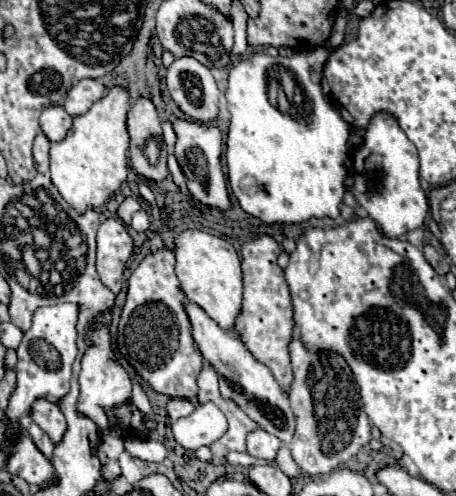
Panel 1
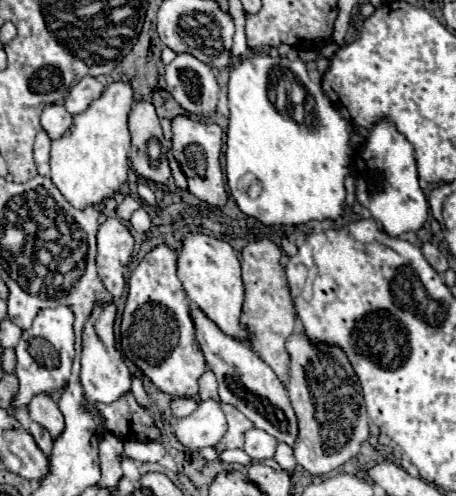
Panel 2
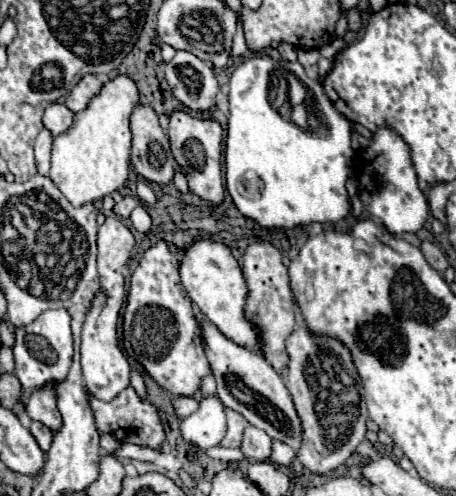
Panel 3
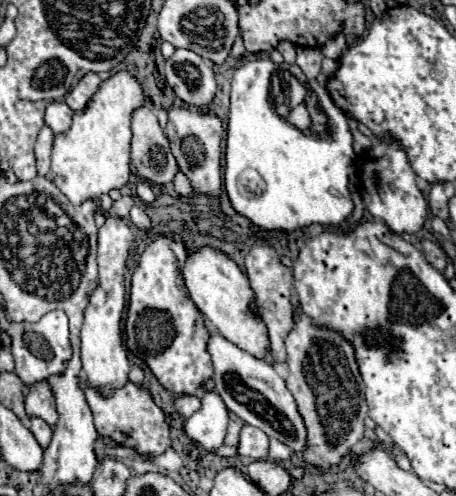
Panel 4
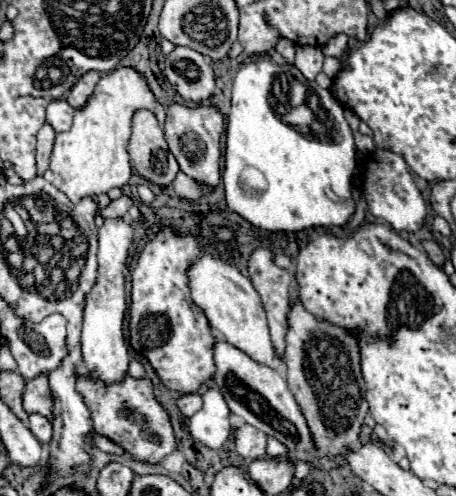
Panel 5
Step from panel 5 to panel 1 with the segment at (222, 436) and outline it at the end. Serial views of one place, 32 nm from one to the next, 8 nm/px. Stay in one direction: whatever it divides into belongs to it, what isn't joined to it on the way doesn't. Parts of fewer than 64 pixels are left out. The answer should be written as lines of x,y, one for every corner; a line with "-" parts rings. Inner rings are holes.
198,404
194,412
172,424
176,444
186,450
196,450
216,442
226,432
226,416
216,404

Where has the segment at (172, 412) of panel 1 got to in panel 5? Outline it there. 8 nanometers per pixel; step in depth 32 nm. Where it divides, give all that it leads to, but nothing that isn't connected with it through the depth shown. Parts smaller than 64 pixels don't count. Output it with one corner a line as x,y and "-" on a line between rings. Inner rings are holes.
184,394
184,396
180,396
180,398
176,400
178,410
180,410
186,418
194,416
194,414
200,410
200,404
202,404
202,398
200,398
198,394

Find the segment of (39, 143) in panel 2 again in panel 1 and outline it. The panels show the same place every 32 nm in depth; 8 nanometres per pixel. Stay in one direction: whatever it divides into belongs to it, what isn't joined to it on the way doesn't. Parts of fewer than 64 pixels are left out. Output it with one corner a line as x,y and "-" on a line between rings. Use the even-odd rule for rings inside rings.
44,134
36,136
34,140
34,162
36,162
36,170
46,174
48,172
48,150
50,150
50,142

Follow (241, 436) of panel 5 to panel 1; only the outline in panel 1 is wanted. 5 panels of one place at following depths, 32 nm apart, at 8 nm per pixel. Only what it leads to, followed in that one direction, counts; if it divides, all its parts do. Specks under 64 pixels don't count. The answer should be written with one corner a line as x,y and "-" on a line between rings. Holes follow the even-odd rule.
254,430
248,434
248,454
258,458
258,460
276,460
276,454
278,454
278,448
282,446
282,442
268,434
266,430

